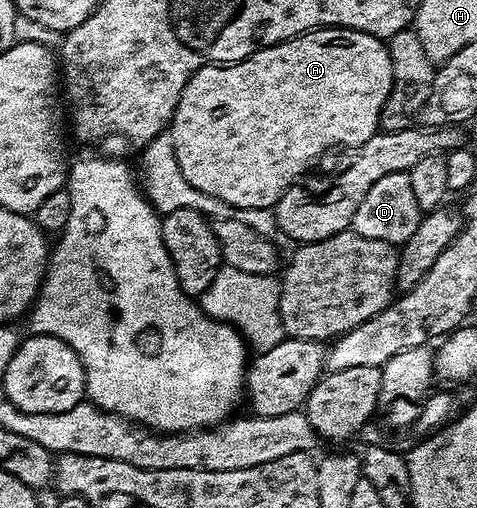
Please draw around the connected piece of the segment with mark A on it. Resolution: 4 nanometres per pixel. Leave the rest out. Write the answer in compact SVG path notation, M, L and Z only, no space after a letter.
M321 28L309 30L307 34L299 34L297 38L288 38L273 46L264 46L254 51L249 58L231 64L213 64L203 66L195 76L186 84L182 96L178 100L178 108L172 117L170 131L173 134L174 156L177 157L178 167L186 180L207 196L217 197L230 206L238 209L246 208L272 208L276 201L282 197L289 186L297 181L296 178L323 150L331 146L352 146L359 148L370 140L370 136L378 133L380 113L388 99L392 87L392 65L388 55L388 47L381 39L361 30L345 30L343 28Z

